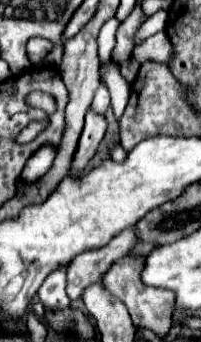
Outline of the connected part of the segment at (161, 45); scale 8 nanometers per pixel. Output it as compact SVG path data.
M160 31L160 33L144 39L140 45L134 47L132 57L134 57L138 63L154 61L154 63L164 63L164 65L168 65L168 61L172 59L172 43L168 41L168 33Z

